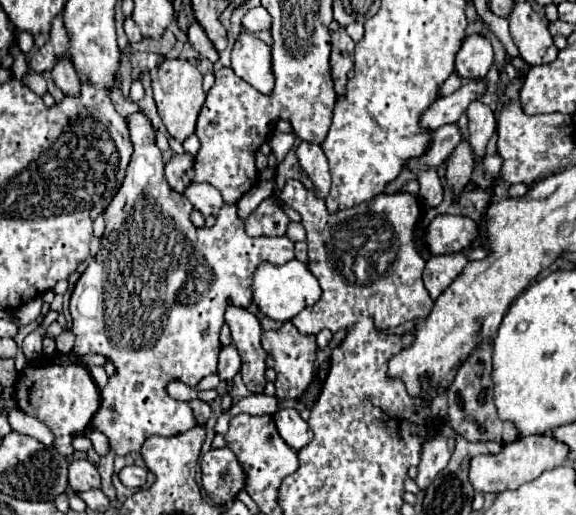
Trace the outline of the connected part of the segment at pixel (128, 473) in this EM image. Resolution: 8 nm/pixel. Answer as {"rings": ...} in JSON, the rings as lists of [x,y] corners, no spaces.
{"rings":[[[137,465],[123,467],[119,471],[119,479],[127,487],[143,487],[147,483],[147,469],[145,467],[137,467]]]}

